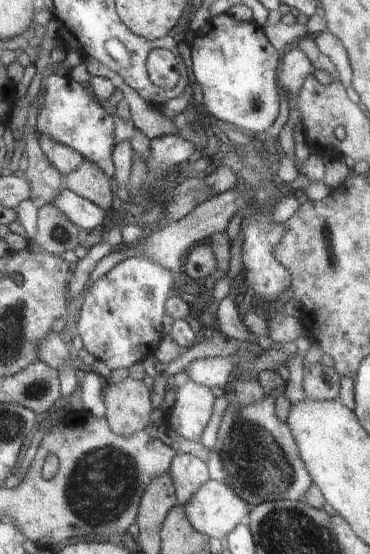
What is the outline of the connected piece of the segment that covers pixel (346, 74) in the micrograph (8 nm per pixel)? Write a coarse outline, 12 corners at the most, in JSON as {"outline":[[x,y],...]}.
{"outline":[[328,30],[317,33],[318,49],[337,67],[344,89],[352,91],[353,71],[342,42]]}

